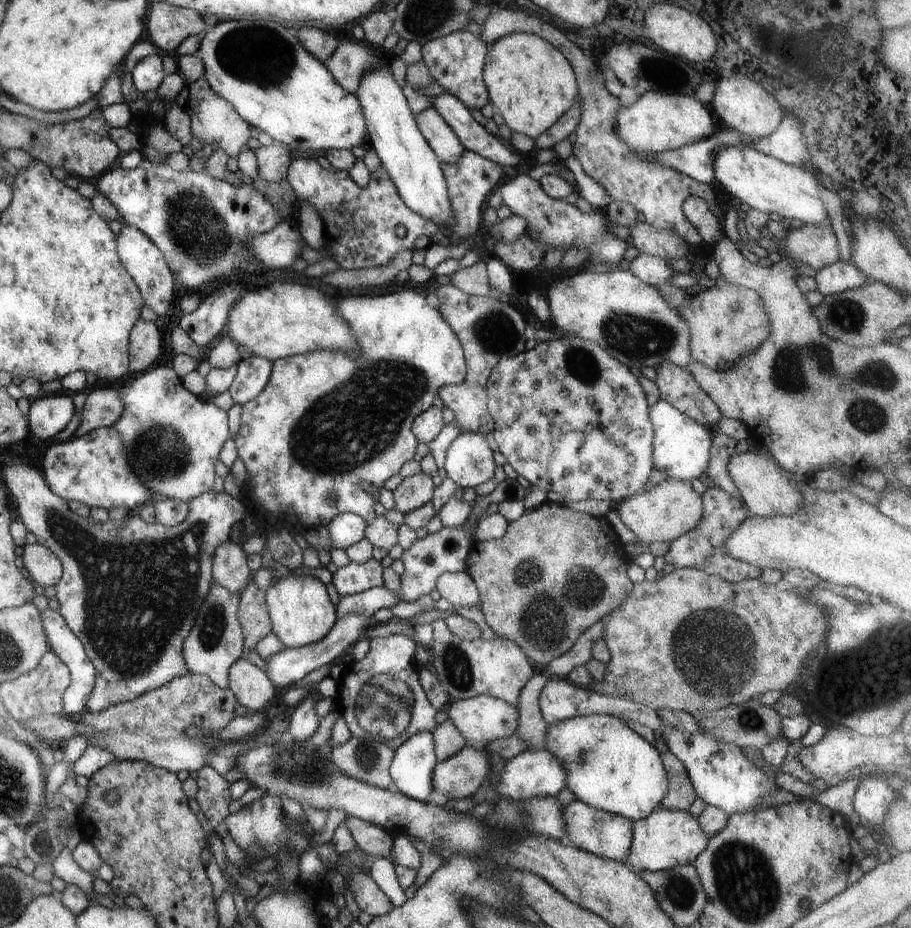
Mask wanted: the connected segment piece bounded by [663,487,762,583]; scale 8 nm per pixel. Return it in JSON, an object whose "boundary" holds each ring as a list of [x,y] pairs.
{"boundary":[[[719,487],[709,488],[700,495],[703,512],[699,522],[695,524],[693,530],[681,534],[678,538],[669,542],[669,550],[663,556],[665,563],[677,567],[689,567],[701,570],[705,574],[717,576],[730,583],[736,583],[743,579],[757,579],[761,574],[761,569],[749,564],[729,558],[723,554],[723,542],[729,538],[729,534],[745,520],[750,517],[750,513],[743,501],[733,498]]]}

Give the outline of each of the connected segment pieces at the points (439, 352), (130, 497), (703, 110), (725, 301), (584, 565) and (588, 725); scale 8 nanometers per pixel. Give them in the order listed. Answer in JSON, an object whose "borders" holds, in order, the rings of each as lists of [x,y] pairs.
{"borders":[[[[401,290],[397,293],[391,292],[391,294],[379,296],[347,296],[335,302],[333,308],[347,322],[347,326],[351,328],[351,334],[355,334],[359,342],[359,354],[355,356],[355,360],[351,358],[352,354],[343,354],[341,350],[313,350],[275,359],[272,362],[271,374],[265,388],[255,398],[241,405],[239,428],[233,440],[235,440],[237,456],[241,458],[247,473],[247,480],[242,484],[242,499],[246,500],[243,505],[259,524],[270,519],[274,519],[275,522],[284,521],[289,512],[293,513],[293,518],[298,521],[299,527],[303,530],[325,526],[327,522],[342,513],[358,515],[366,524],[372,522],[376,518],[373,511],[375,498],[373,498],[373,492],[370,491],[376,485],[383,484],[391,476],[397,475],[403,464],[413,458],[415,447],[418,445],[417,439],[411,432],[413,419],[422,410],[427,410],[431,406],[433,396],[440,386],[459,384],[465,376],[465,361],[459,339],[451,332],[447,322],[443,322],[437,309],[427,303],[423,293]]],[[[113,426],[99,427],[79,437],[51,445],[44,452],[41,470],[45,475],[47,488],[66,501],[77,501],[85,506],[97,508],[125,508],[136,513],[145,504],[152,502],[153,494],[139,482],[135,470],[131,470],[123,450],[123,442]]],[[[686,89],[678,95],[649,91],[643,92],[629,106],[619,106],[613,128],[627,148],[638,153],[659,153],[707,138],[713,134],[715,120],[710,107],[693,99]]],[[[721,274],[715,278],[714,283],[713,287],[704,288],[699,293],[692,294],[687,304],[677,308],[677,312],[683,318],[683,322],[687,322],[689,354],[692,360],[707,368],[722,369],[728,368],[731,364],[735,366],[739,358],[747,358],[747,354],[751,354],[759,344],[763,344],[763,340],[769,334],[769,318],[765,309],[765,301],[754,290],[731,286],[729,282],[723,280]]],[[[545,500],[536,508],[525,510],[517,520],[510,521],[506,525],[505,533],[499,539],[473,540],[465,558],[465,565],[465,572],[474,581],[480,595],[480,610],[483,613],[483,621],[497,637],[513,642],[534,665],[546,666],[555,657],[561,657],[567,650],[570,650],[577,638],[595,622],[603,620],[612,609],[615,609],[627,597],[632,588],[632,583],[626,576],[626,569],[629,565],[627,554],[624,553],[623,544],[618,541],[618,536],[605,518],[594,518],[582,514],[567,508],[563,502]]],[[[590,714],[565,718],[546,726],[545,749],[553,758],[557,758],[565,770],[564,787],[591,808],[619,814],[629,820],[645,818],[653,811],[667,792],[667,774],[661,758],[654,746],[631,730],[621,719],[604,715]]]]}

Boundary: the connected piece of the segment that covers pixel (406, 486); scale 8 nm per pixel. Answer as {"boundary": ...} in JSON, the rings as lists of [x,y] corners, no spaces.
{"boundary":[[[422,471],[419,474],[403,478],[399,482],[399,486],[392,492],[393,509],[403,514],[420,508],[432,500],[433,490],[432,477]]]}

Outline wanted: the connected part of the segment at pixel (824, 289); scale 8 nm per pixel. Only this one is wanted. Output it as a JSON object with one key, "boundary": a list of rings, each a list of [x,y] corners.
{"boundary":[[[837,260],[816,270],[814,280],[816,289],[825,296],[861,286],[866,278],[850,260]]]}

